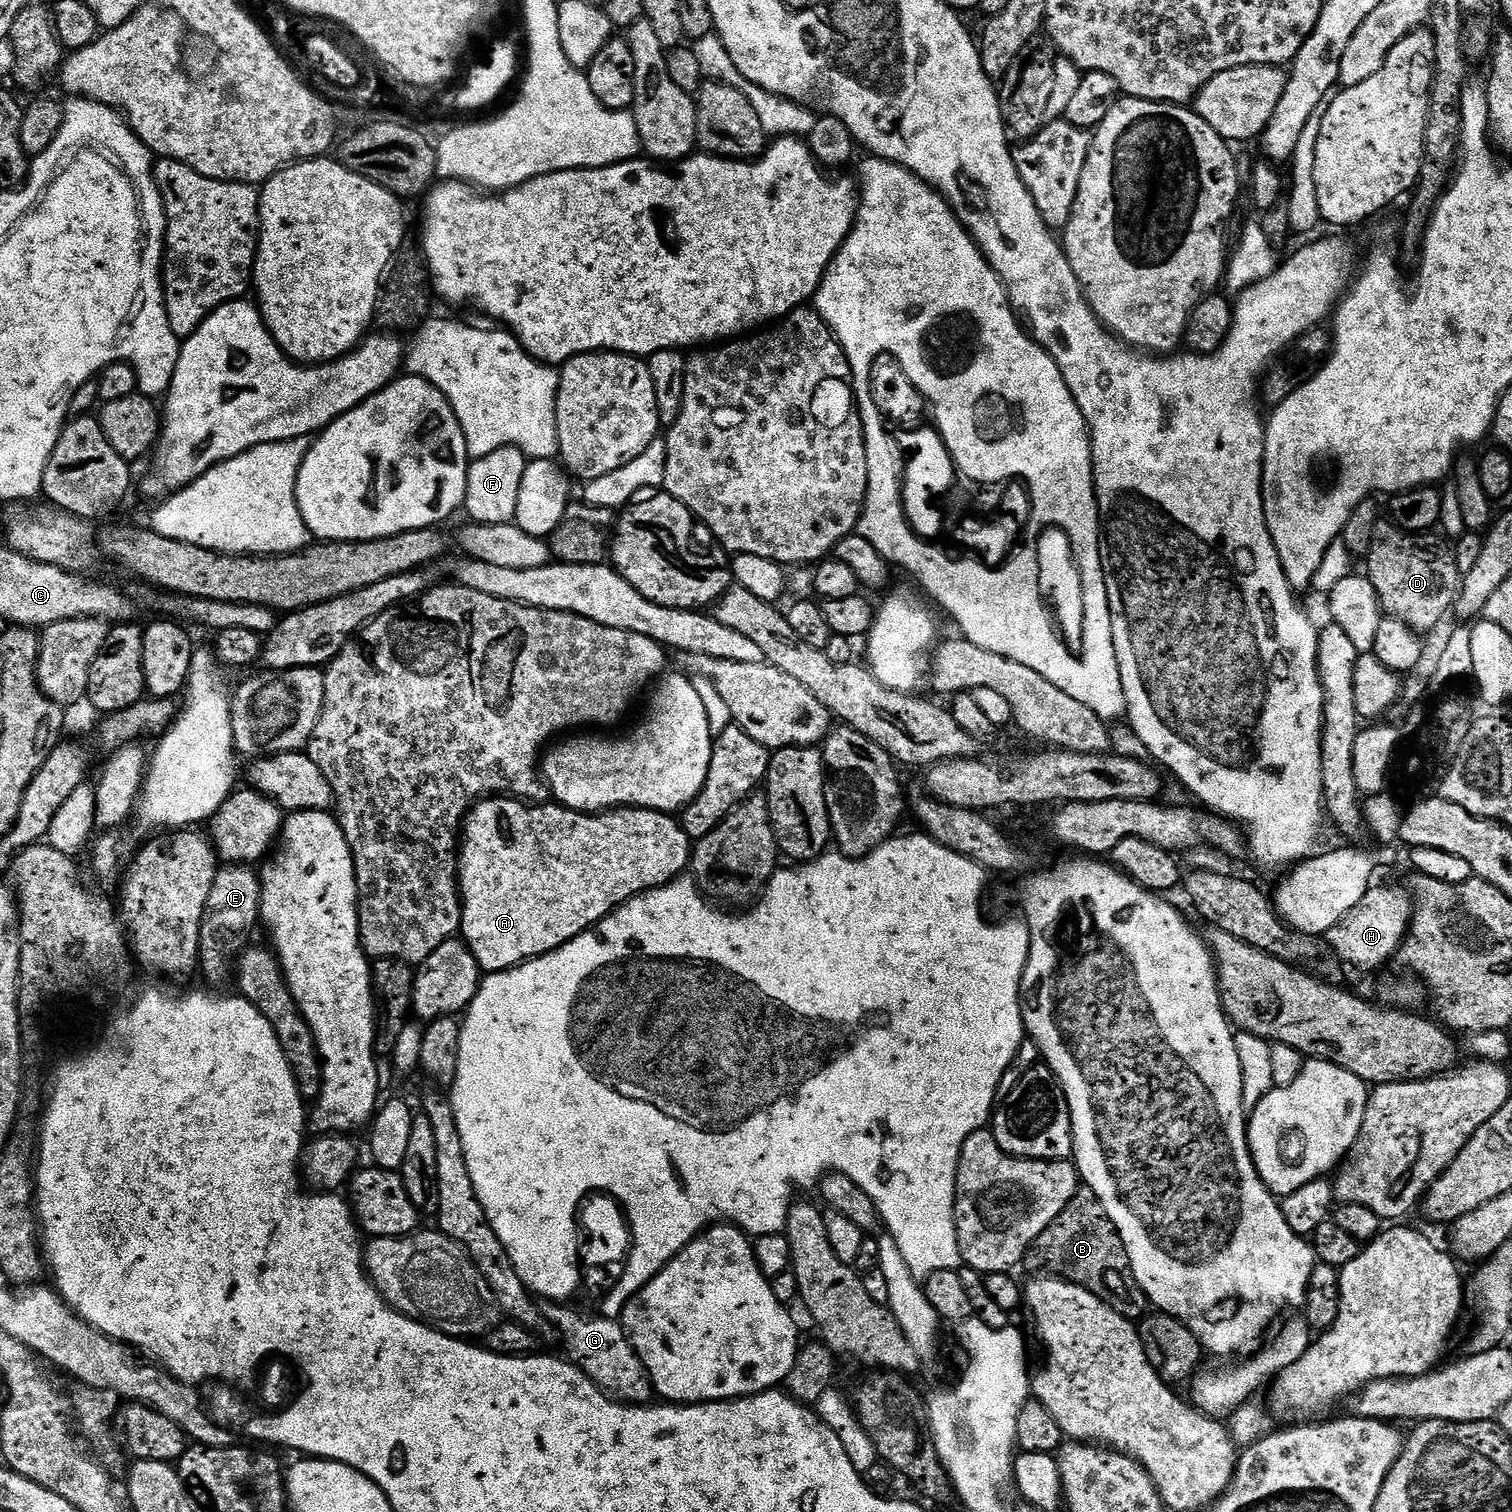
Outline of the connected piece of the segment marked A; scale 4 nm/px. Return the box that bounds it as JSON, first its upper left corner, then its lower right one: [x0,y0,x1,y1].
[458,794,693,973]

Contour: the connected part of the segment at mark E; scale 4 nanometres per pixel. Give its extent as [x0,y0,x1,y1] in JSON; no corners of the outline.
[198,866,260,984]

